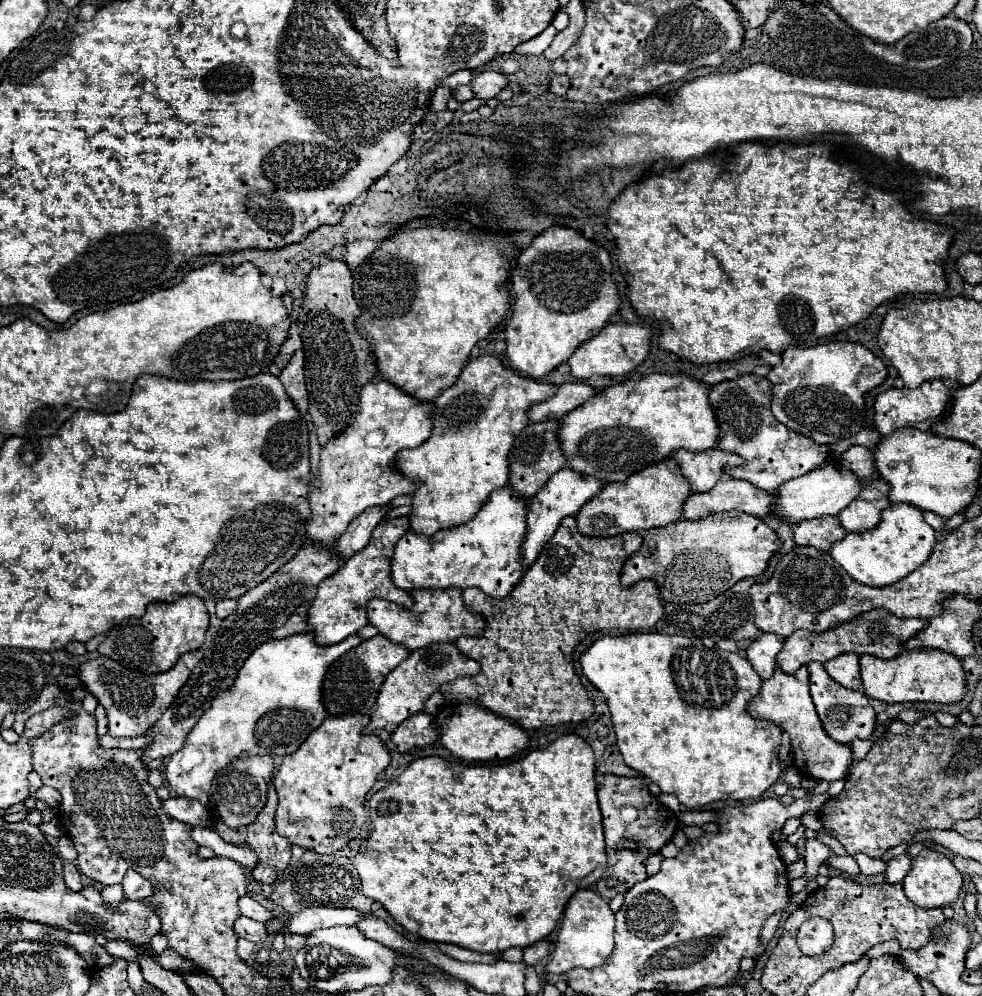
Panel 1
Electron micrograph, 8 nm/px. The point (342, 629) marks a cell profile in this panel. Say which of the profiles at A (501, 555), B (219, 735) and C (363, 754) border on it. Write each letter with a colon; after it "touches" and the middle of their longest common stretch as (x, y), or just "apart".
A: touches (391, 558)
B: touches (332, 643)
C: apart

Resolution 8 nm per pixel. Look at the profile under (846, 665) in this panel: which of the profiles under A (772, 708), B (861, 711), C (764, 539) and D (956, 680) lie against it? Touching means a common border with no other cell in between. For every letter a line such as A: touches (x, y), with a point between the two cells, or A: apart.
A: apart
B: touches (837, 681)
C: apart
D: touches (860, 673)

